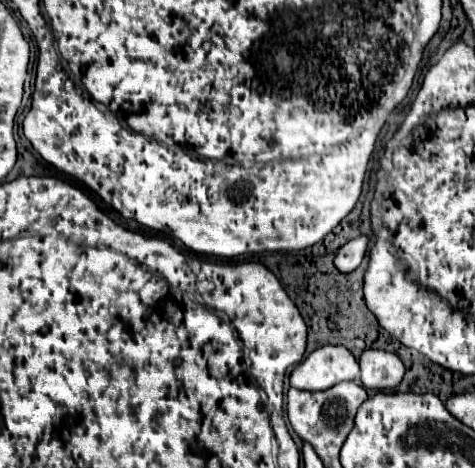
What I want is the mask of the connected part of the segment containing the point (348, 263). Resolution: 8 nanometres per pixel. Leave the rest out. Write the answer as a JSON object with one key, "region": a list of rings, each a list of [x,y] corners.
{"region":[[[360,235],[352,241],[348,241],[346,245],[342,245],[334,257],[334,265],[340,273],[350,273],[354,269],[360,267],[362,259],[364,259],[364,253],[366,253],[366,247],[368,247],[368,237]]]}

